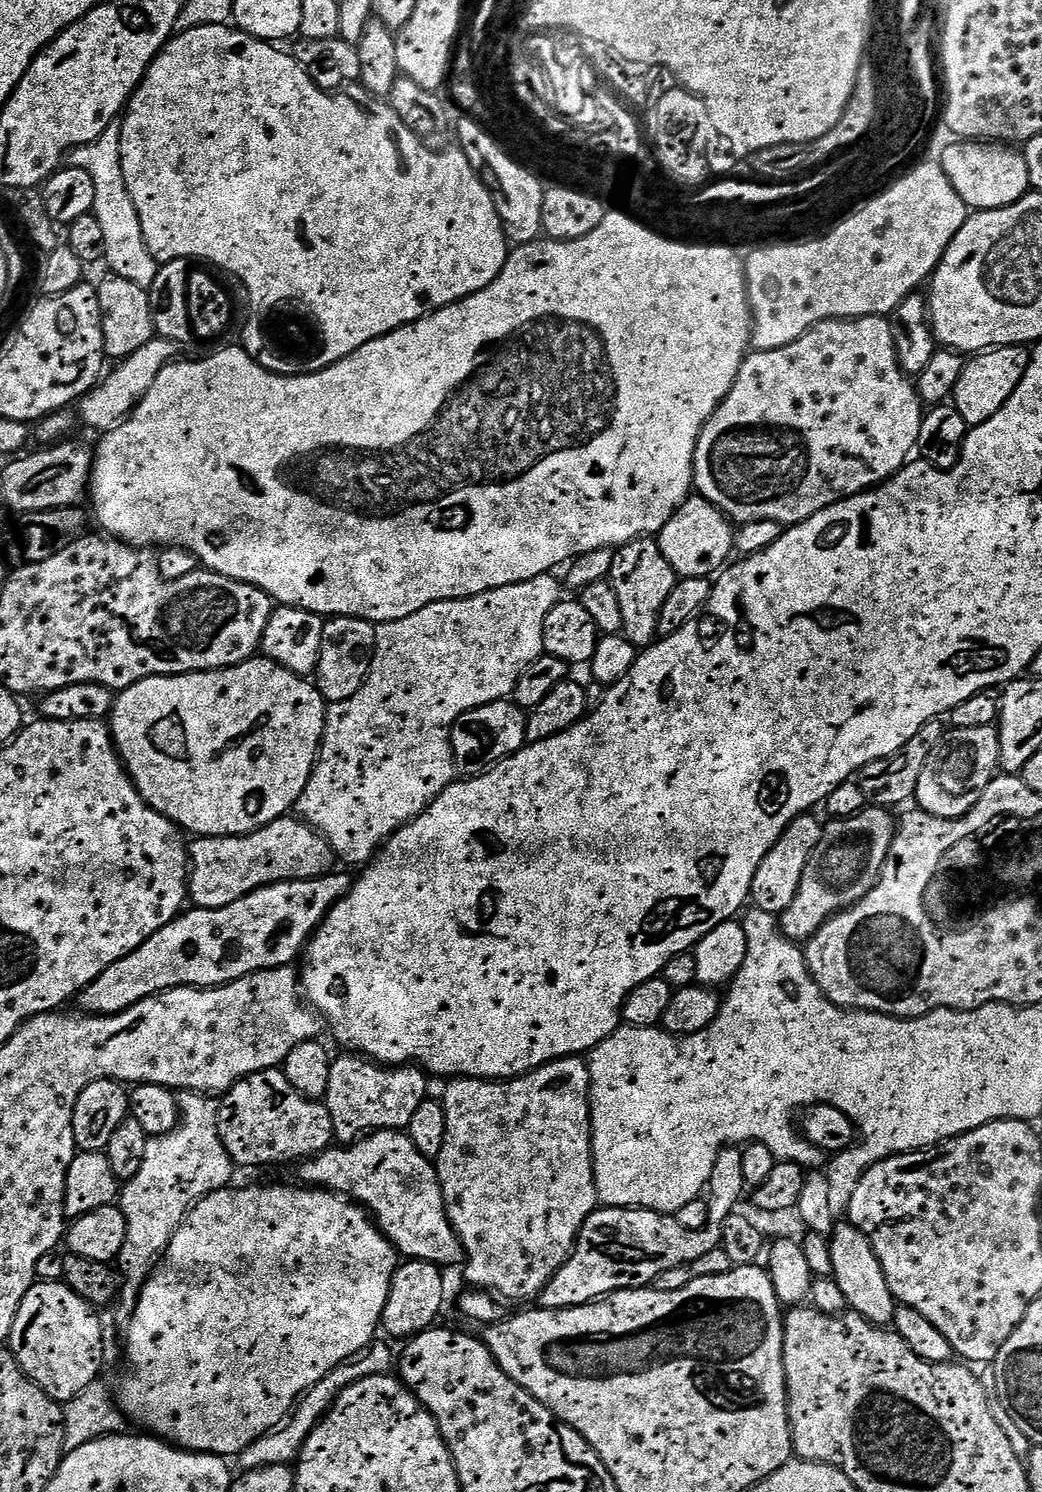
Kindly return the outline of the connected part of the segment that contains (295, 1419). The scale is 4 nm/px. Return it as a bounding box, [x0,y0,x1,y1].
[238,1338,398,1469]

